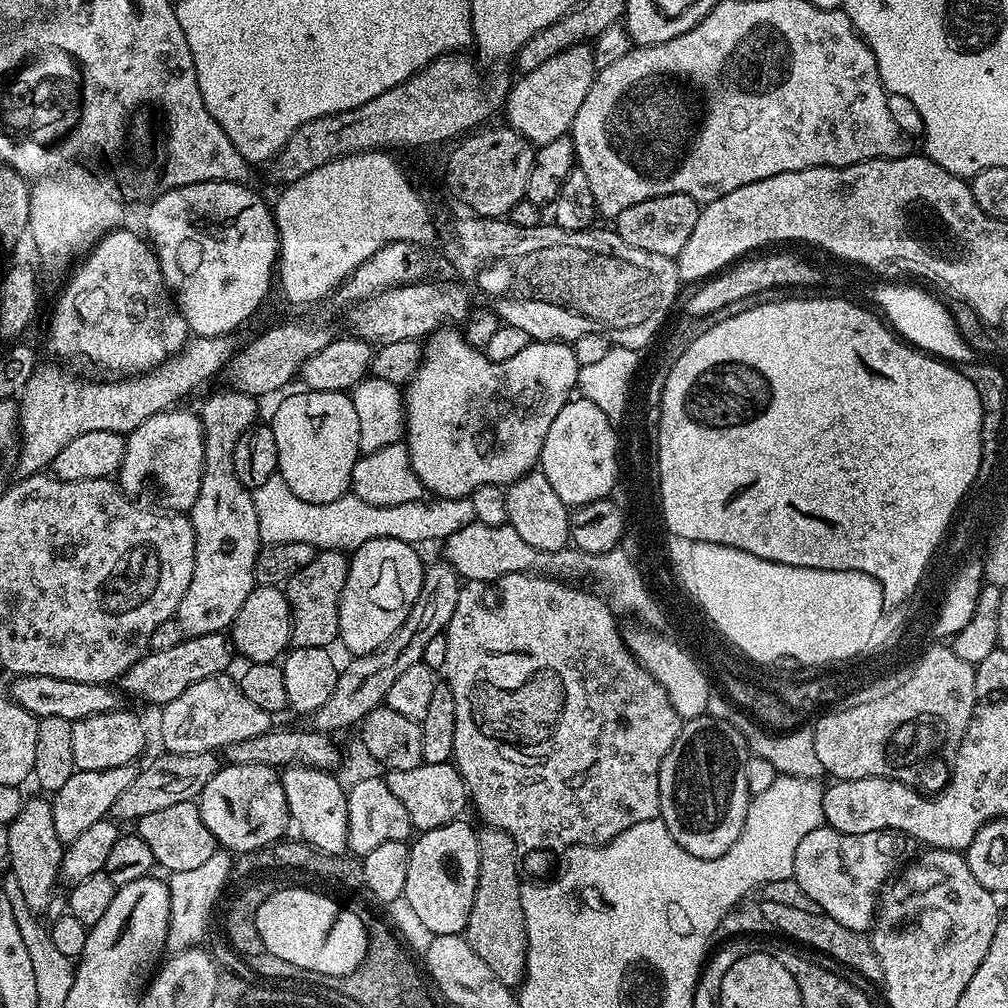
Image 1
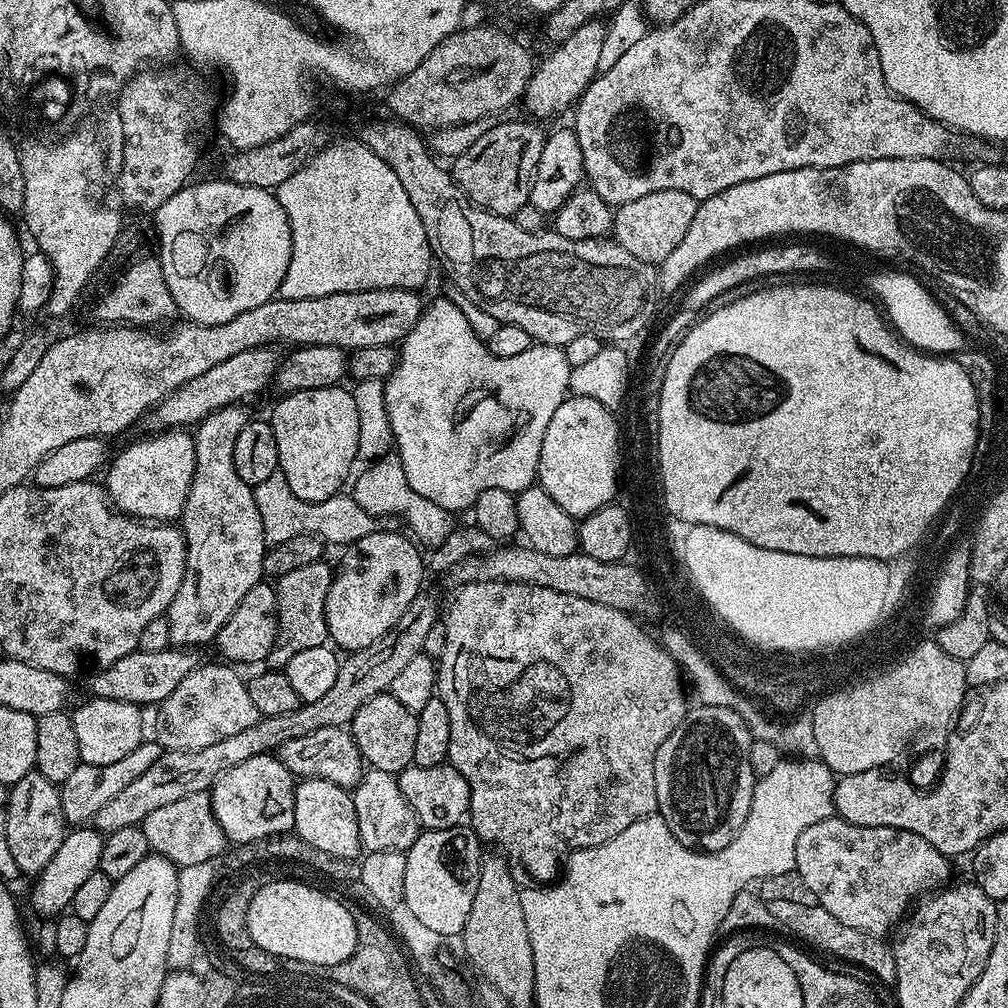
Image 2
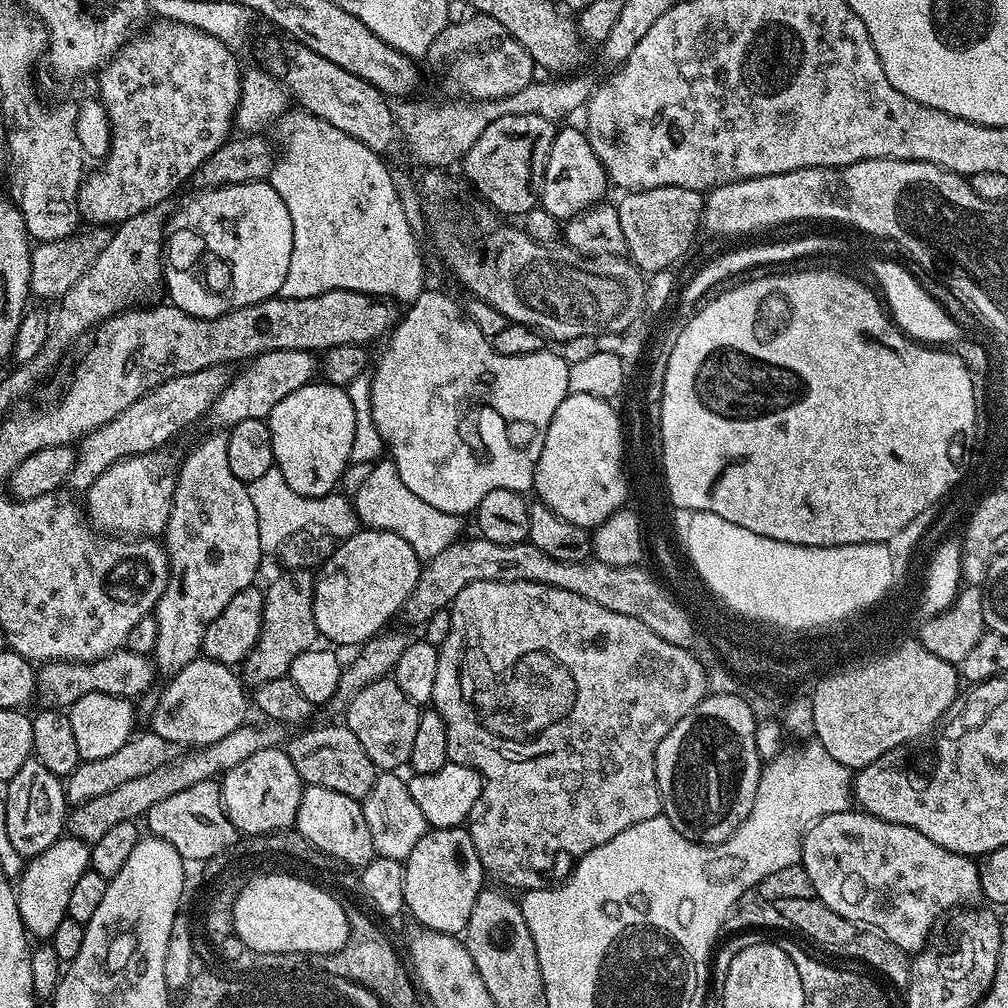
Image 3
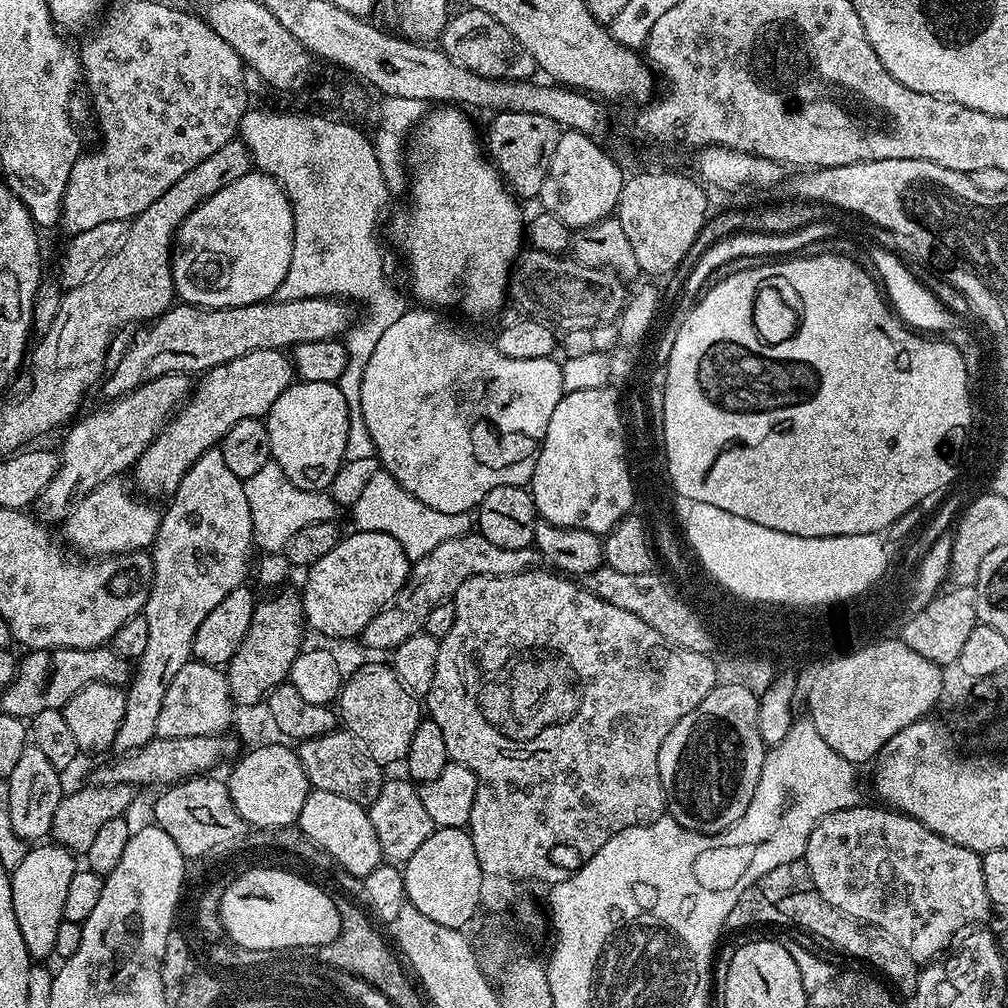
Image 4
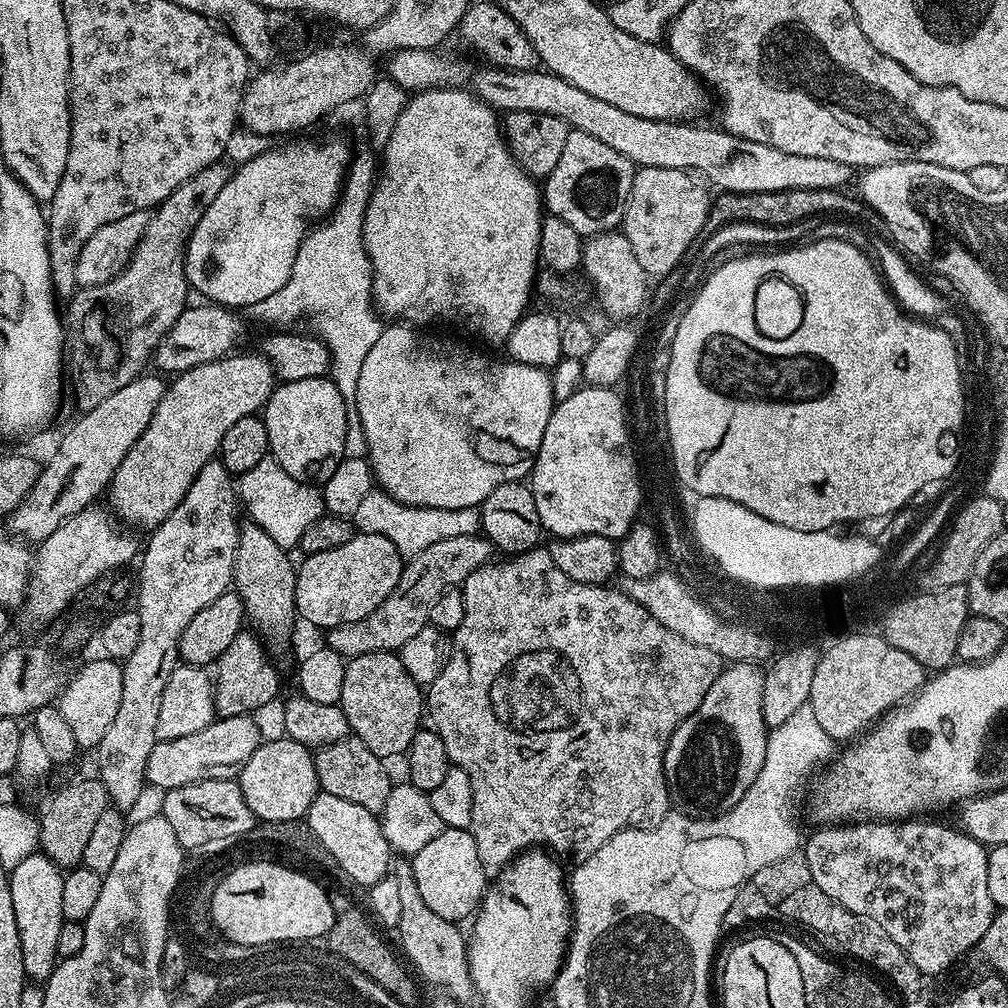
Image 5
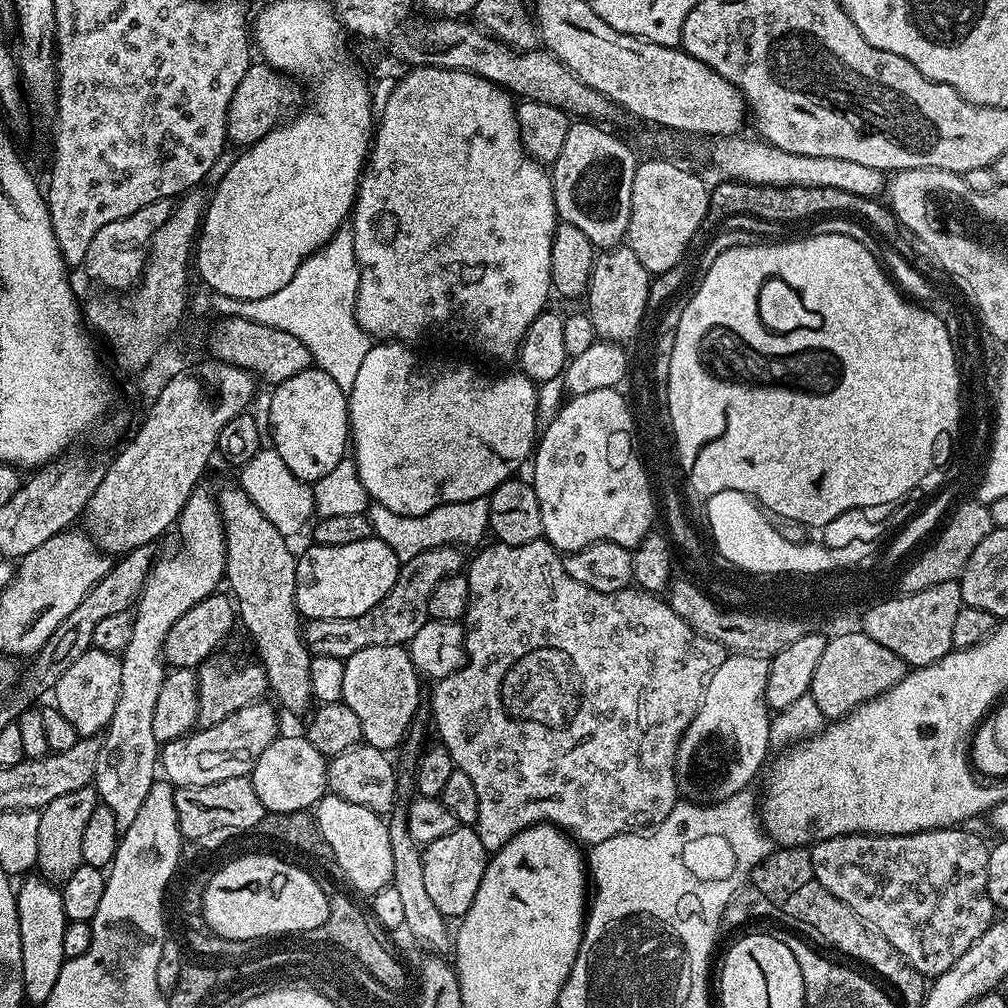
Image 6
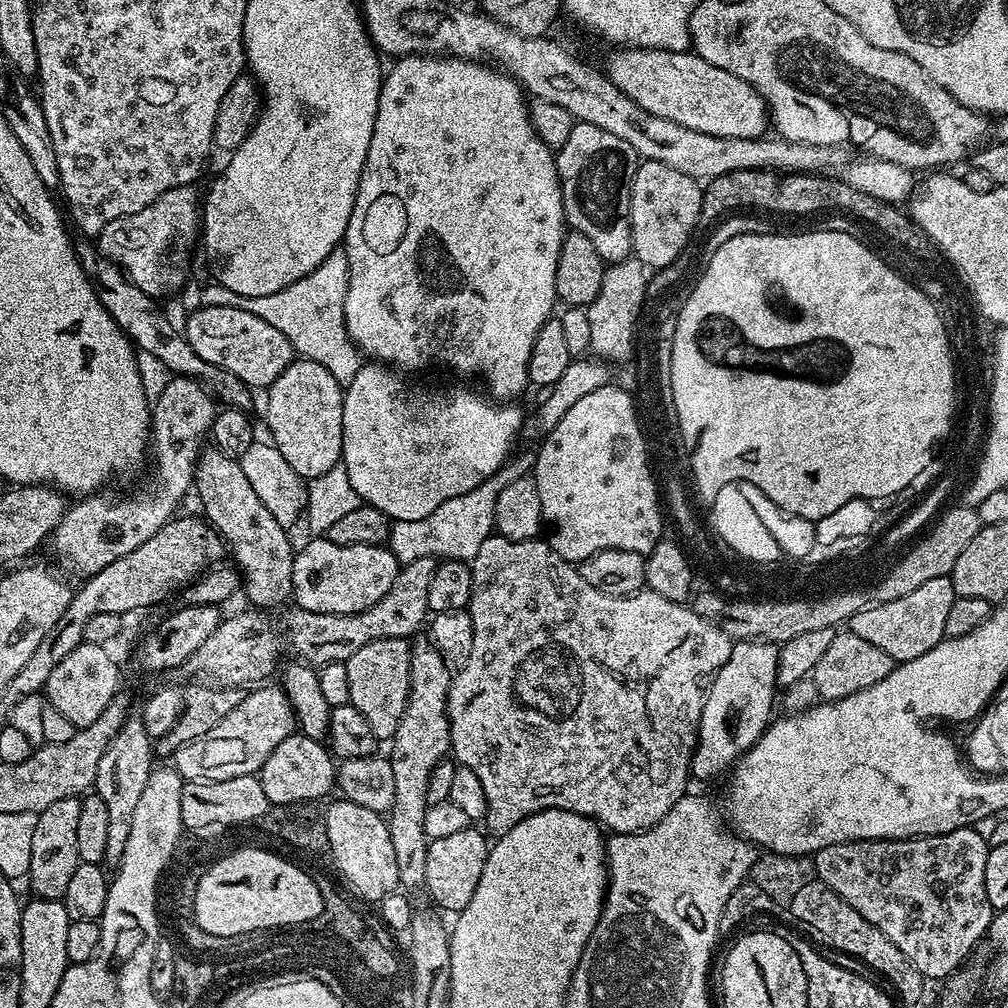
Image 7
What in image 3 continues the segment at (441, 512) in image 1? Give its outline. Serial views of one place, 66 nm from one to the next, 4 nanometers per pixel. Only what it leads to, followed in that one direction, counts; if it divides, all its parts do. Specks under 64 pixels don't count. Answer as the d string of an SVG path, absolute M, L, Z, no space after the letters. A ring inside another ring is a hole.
M275 466L266 470L266 474L262 474L262 478L254 478L254 482L248 485L248 493L250 502L254 502L254 510L258 514L258 542L260 551L264 554L275 553L282 546L282 542L286 542L286 538L290 538L290 534L295 534L298 530L306 530L306 526L322 526L331 536L337 538L353 536L361 527L361 522L356 517L353 508L353 501L347 495L303 496L294 494L294 490L290 490L290 486L286 486L286 478L282 478L282 474Z

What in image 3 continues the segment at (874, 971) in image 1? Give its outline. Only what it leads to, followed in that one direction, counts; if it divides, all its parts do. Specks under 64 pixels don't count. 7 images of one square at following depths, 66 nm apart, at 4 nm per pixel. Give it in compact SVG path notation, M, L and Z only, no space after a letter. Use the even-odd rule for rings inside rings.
M782 898L775 901L779 913L786 918L788 928L797 928L804 936L809 936L820 948L833 952L836 956L845 956L848 960L857 960L865 969L873 973L881 972L892 984L897 984L900 990L907 989L908 979L912 973L909 953L904 952L890 938L886 938L877 928L868 924L859 924L850 918L842 918L842 914L834 914L830 906L826 906L815 898Z

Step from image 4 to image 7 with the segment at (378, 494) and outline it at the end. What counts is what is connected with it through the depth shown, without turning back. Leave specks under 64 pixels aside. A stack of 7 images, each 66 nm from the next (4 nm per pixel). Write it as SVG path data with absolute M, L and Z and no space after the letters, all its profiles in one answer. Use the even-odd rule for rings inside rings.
M524 460L518 461L517 464L509 463L499 472L495 472L490 479L480 483L474 490L467 491L458 498L448 499L426 518L414 519L411 522L395 521L389 529L389 548L403 565L424 557L470 562L486 538L493 535L496 525L494 505L498 503L498 494L506 490L510 482L514 482L520 476L529 475L529 472L529 461L528 464Z

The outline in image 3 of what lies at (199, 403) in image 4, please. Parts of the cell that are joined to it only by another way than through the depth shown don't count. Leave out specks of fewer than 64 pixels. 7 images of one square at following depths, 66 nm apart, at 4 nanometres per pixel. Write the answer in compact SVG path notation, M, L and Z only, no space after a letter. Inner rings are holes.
M270 350L261 356L252 357L240 370L237 376L235 373L231 377L230 383L212 404L210 420L216 423L213 425L231 426L253 418L267 421L270 410L274 410L274 406L278 406L286 394L294 394L294 390L302 390L302 386L317 379L318 360L306 350Z

